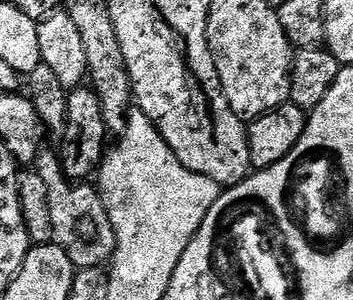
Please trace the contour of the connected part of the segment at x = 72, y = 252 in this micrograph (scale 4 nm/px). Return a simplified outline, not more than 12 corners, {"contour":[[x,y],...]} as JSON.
{"contour":[[42,153],[52,240],[77,270],[111,264],[114,225],[91,182]]}

